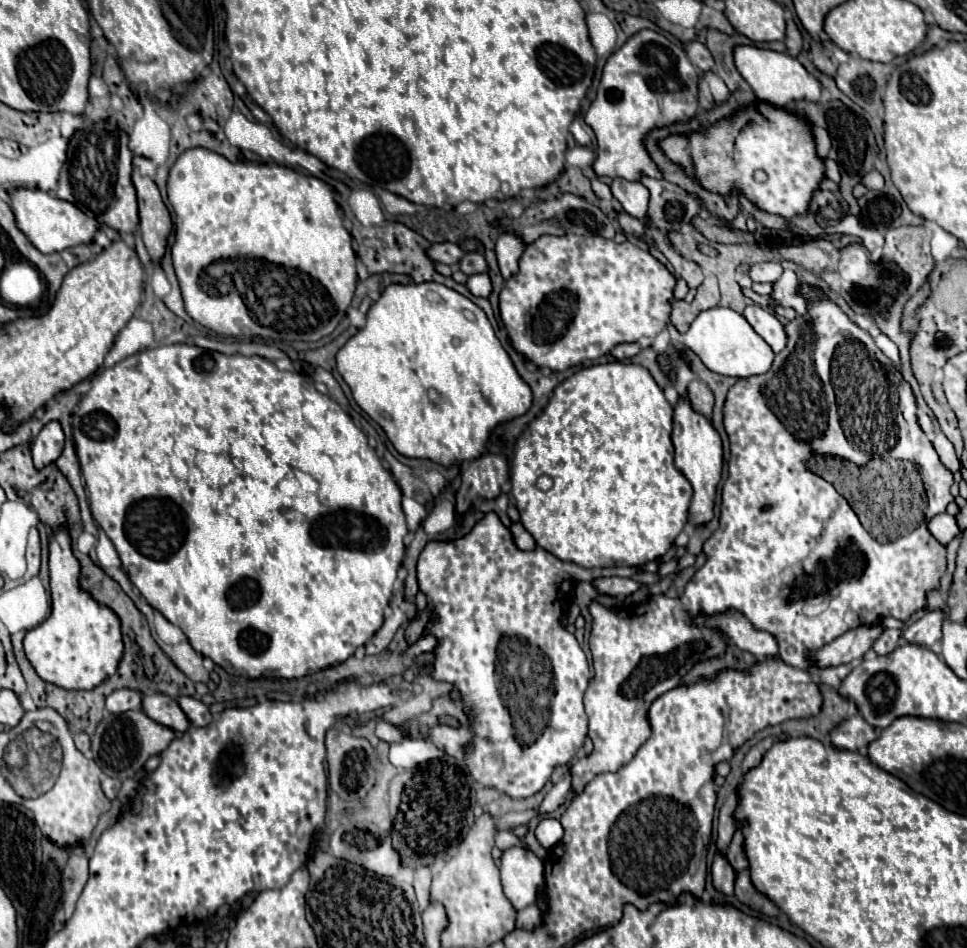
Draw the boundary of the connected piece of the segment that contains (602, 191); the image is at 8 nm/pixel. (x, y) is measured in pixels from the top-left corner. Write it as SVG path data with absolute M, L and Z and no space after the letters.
M593 179L593 181L591 181L591 187L593 187L593 193L595 193L599 199L607 199L607 201L611 201L611 199L613 199L609 185L605 185L603 181Z

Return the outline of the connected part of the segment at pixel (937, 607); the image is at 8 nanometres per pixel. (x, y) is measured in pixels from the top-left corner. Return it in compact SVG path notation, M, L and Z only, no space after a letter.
M937 589L927 591L927 605L925 605L925 609L927 611L945 611L947 609L947 605L945 605L945 601L943 601L943 597L941 597L941 593Z

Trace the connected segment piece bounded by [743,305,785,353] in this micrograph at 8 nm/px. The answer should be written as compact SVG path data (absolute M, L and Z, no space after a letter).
M747 305L743 311L743 317L753 327L753 331L765 339L765 343L775 353L779 353L779 349L783 349L785 333L783 333L783 325L777 321L775 315L761 309L759 305Z

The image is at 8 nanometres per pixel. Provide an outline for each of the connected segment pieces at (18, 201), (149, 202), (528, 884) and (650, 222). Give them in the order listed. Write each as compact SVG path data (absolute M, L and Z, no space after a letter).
M15 189L11 193L11 207L17 219L19 229L27 233L29 241L41 251L41 253L57 253L69 247L87 245L93 241L99 223L91 217L87 217L81 209L67 201L59 201L51 193L43 193L39 189Z
M137 169L133 171L133 185L137 189L143 243L151 255L151 261L161 263L167 251L167 239L173 231L171 213L165 207L157 185L147 175L141 175Z
M513 847L501 857L501 883L511 905L521 911L535 903L537 887L543 885L543 863L529 851Z
M643 177L641 183L651 193L645 215L645 225L649 229L659 229L663 233L679 231L681 223L691 223L691 219L703 211L701 197L681 189L675 183L651 177Z

